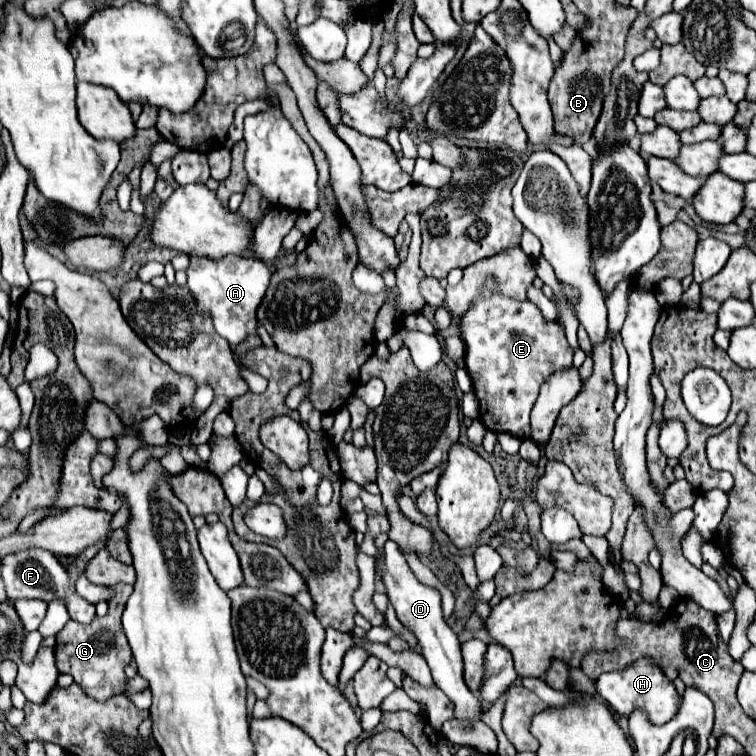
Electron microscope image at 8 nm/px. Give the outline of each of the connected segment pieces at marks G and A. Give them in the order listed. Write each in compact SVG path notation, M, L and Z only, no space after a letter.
M117 584L115 598L109 600L109 612L103 618L95 618L89 626L77 624L69 620L65 628L57 634L55 644L55 664L61 674L71 674L75 684L83 688L83 692L95 700L107 700L115 694L121 694L125 688L125 666L131 662L131 648L123 634L121 614L125 610L127 598L133 592L129 584Z
M191 256L191 264L187 268L187 288L193 292L197 300L199 312L211 312L215 330L229 340L231 348L235 348L247 334L255 332L257 326L257 306L265 296L269 286L271 272L265 262L257 258L241 258L241 256L225 256L223 260L207 260L207 256Z

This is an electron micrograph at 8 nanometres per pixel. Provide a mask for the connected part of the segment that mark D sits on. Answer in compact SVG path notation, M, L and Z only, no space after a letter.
M387 540L383 546L383 552L379 552L377 560L381 564L381 580L387 588L389 602L391 602L399 622L417 636L419 646L421 646L421 654L431 668L435 684L445 692L445 696L455 706L455 718L467 720L467 722L479 722L481 714L483 714L481 698L477 694L473 694L463 680L461 642L459 642L457 634L445 624L445 618L441 612L441 594L435 588L429 588L415 578L403 552L399 550L399 546L395 542Z

